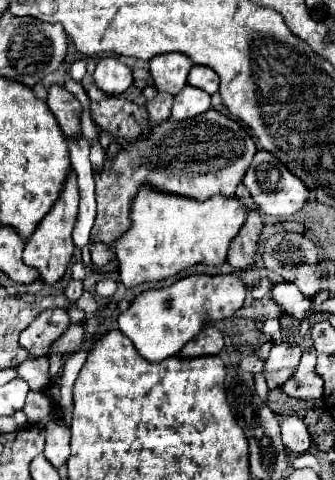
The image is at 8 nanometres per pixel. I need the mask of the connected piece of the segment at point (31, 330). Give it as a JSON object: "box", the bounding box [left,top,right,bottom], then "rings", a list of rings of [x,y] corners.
{"box":[21,309,71,357],"rings":[[[47,309],[37,315],[37,319],[21,333],[21,347],[27,349],[33,357],[49,355],[51,345],[67,331],[71,325],[65,309]]]}

